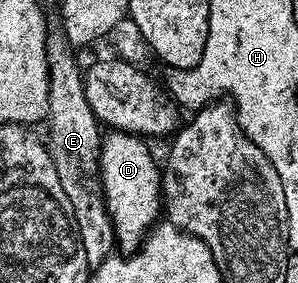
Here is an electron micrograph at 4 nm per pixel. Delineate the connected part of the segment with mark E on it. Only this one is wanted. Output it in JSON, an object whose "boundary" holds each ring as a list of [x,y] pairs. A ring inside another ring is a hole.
{"boundary":[[[64,37],[48,40],[49,110],[47,124],[49,123],[49,139],[47,138],[47,146],[49,156],[52,157],[59,175],[59,185],[62,186],[63,193],[67,193],[67,197],[73,202],[73,221],[77,225],[81,244],[87,253],[87,261],[90,265],[101,265],[106,262],[104,259],[112,253],[113,243],[115,244],[113,219],[109,216],[109,210],[104,200],[89,189],[84,177],[81,176],[81,167],[89,167],[92,163],[94,166],[100,160],[103,131],[91,113],[91,105],[87,105],[83,71],[82,68],[77,68],[77,59],[73,56],[72,50],[74,51],[74,48]]]}

